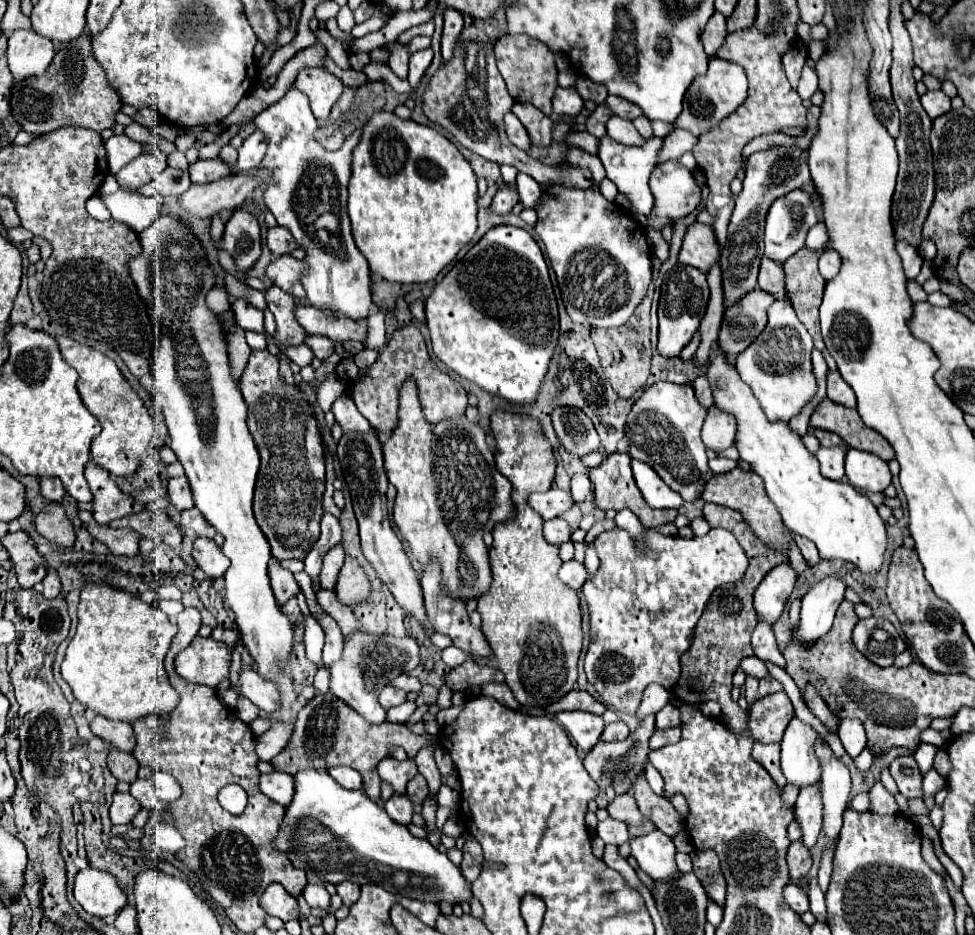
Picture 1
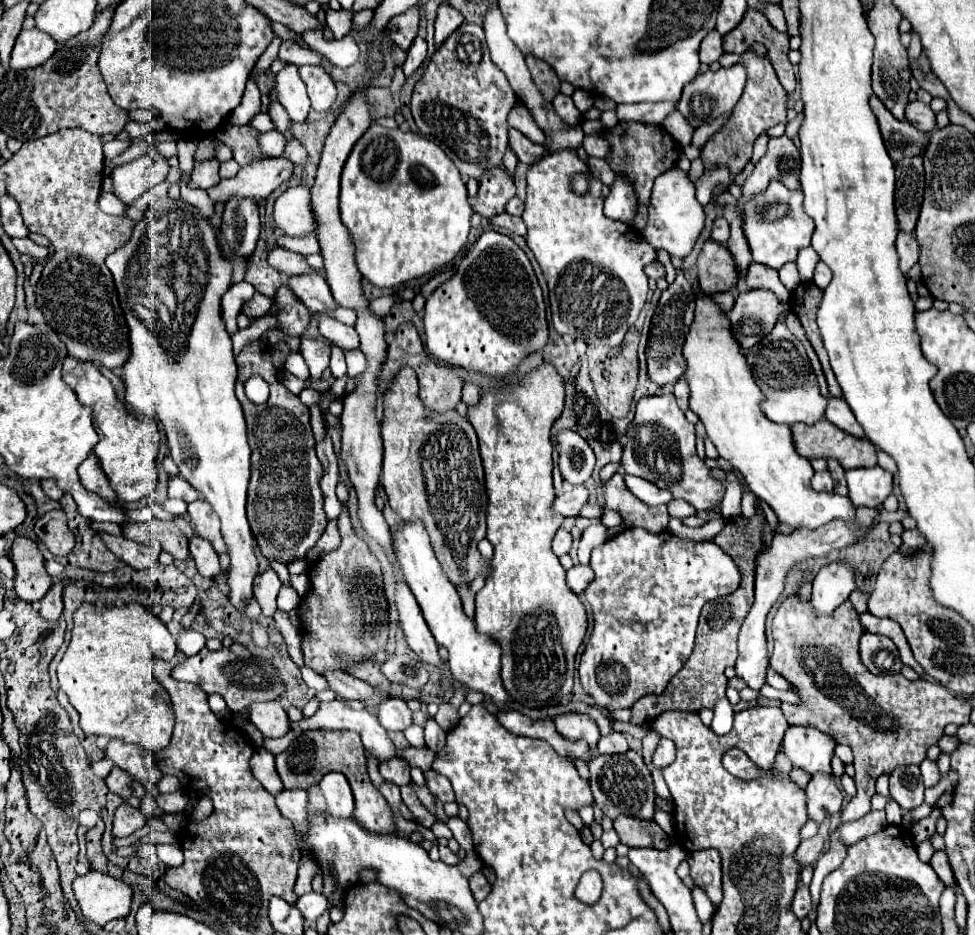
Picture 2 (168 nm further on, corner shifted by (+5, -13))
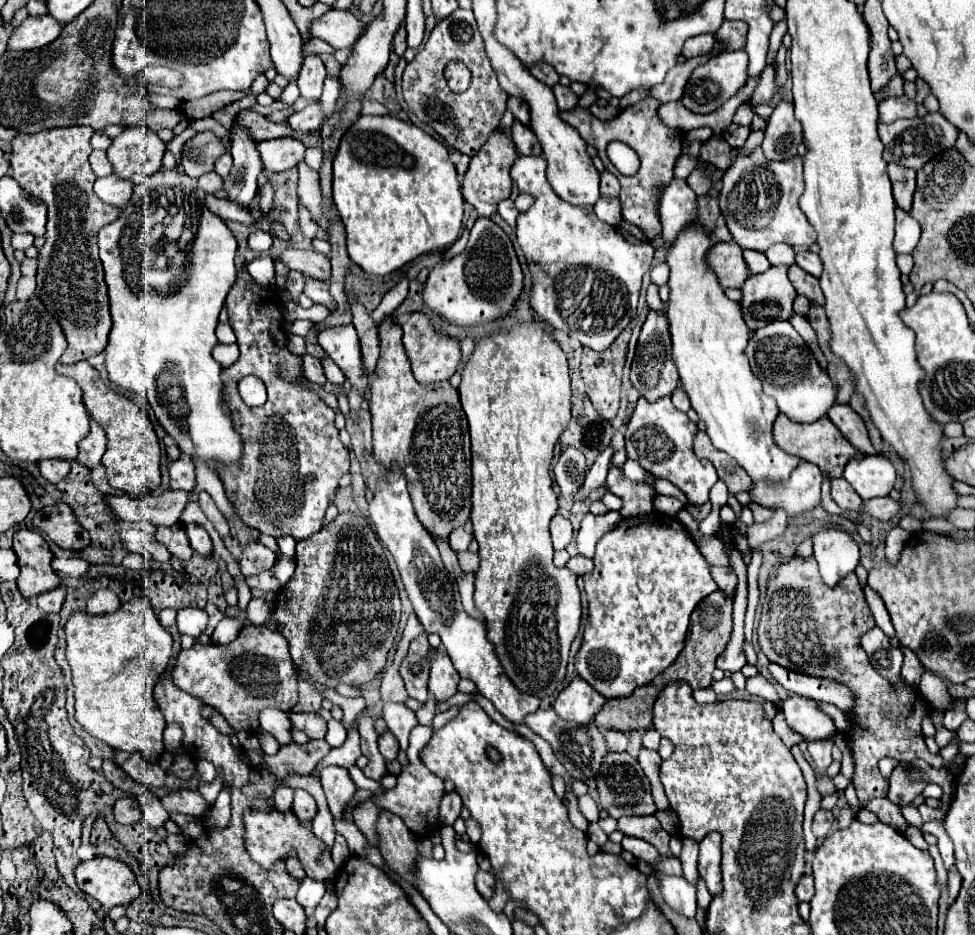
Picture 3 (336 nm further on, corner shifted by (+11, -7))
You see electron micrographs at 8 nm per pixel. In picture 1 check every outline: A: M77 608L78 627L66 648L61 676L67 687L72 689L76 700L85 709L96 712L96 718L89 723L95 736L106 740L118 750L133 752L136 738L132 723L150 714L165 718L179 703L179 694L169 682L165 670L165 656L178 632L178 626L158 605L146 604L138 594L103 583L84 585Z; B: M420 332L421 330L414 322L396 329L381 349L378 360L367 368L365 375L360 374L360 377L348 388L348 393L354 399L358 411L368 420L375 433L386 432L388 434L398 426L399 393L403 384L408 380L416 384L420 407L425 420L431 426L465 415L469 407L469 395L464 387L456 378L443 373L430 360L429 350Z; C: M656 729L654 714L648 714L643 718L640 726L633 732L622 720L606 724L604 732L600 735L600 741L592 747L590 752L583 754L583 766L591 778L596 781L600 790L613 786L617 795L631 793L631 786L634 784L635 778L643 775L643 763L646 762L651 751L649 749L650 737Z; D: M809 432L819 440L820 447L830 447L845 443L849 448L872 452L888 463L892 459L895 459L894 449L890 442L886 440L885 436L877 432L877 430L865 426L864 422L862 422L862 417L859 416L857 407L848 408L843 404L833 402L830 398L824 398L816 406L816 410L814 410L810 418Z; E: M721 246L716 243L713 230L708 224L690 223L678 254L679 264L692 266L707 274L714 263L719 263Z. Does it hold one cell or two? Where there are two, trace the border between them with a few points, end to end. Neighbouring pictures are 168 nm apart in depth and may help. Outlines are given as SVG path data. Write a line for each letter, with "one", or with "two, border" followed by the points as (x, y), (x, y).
A: two, border (97, 715), (104, 715), (110, 719), (122, 719), (131, 723)
B: one
C: two, border (631, 731), (625, 738), (620, 740), (600, 741)
D: two, border (810, 427), (834, 431), (845, 442)
E: one

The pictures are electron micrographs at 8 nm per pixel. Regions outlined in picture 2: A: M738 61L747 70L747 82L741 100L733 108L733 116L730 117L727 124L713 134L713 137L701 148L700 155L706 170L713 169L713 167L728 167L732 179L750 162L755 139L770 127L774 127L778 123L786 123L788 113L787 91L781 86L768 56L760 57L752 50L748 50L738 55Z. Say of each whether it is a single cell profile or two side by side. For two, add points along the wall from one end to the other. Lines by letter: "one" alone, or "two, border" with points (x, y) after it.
A: one

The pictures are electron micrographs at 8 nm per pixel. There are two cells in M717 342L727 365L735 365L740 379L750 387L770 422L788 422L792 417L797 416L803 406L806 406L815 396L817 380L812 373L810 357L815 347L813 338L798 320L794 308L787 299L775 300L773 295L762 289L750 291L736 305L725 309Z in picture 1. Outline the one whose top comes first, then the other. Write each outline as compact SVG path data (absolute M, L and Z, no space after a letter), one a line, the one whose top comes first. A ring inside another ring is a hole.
M755 289L736 305L725 309L717 342L727 365L736 365L738 355L762 333L767 323L768 308L774 302L773 295Z
M787 299L775 300L768 308L767 323L762 333L752 342L752 345L743 350L736 362L737 374L742 382L745 382L752 394L756 397L761 410L770 422L788 422L792 417L797 416L810 402L817 392L817 380L812 373L811 353L813 351L813 338L805 326L798 320L794 308Z

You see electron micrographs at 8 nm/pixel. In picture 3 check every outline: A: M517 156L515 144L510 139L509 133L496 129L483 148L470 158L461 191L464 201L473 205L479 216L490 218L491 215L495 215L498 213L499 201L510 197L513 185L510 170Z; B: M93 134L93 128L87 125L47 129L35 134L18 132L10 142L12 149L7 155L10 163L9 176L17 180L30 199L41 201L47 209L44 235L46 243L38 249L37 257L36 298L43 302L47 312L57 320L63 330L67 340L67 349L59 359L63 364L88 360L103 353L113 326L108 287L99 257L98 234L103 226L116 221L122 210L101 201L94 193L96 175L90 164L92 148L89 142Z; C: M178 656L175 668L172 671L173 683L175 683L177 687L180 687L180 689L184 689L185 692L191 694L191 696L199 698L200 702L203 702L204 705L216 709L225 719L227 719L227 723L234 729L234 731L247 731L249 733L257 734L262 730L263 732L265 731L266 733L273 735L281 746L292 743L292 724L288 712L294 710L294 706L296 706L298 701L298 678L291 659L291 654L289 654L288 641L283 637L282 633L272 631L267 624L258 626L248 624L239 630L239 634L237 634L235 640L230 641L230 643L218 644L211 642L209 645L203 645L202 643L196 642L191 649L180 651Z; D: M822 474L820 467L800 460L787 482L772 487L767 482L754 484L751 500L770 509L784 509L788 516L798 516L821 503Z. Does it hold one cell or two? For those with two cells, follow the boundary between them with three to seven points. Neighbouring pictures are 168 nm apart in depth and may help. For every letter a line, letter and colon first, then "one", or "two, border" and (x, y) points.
A: one
B: one
C: two, border (287, 712), (280, 708), (263, 708), (257, 716), (260, 729)
D: one

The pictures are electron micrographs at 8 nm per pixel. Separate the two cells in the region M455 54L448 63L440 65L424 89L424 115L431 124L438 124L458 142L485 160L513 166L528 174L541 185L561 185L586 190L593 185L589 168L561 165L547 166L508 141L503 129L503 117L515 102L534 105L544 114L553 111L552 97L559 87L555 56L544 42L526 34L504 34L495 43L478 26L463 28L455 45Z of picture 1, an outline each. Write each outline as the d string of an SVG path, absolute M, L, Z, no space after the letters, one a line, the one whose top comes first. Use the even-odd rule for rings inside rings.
M478 24L463 28L454 52L452 60L440 65L440 69L433 74L424 89L423 110L431 124L438 124L464 148L479 154L485 160L513 166L514 169L534 178L538 184L561 185L580 190L591 188L593 178L589 168L568 163L547 166L530 156L529 151L520 150L508 141L503 129L503 117L511 111L515 100L508 94L504 79L498 71L493 42Z
M504 34L493 43L494 55L498 71L504 79L508 94L515 102L523 102L534 105L544 114L553 111L552 97L559 87L555 56L551 48L544 42L531 38L526 34Z

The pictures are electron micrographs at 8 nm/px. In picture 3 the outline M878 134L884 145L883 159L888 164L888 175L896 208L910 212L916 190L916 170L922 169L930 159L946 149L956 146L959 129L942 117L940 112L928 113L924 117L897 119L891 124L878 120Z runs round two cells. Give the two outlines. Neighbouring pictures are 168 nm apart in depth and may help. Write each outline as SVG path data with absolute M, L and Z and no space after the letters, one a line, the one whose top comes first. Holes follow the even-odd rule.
M940 112L928 113L924 117L913 119L897 119L891 124L878 120L878 134L884 145L883 159L887 164L902 165L910 169L919 170L930 159L940 155L946 149L956 146L959 129L955 128L942 117Z
M888 164L888 175L896 208L910 212L916 190L916 170L902 165Z

